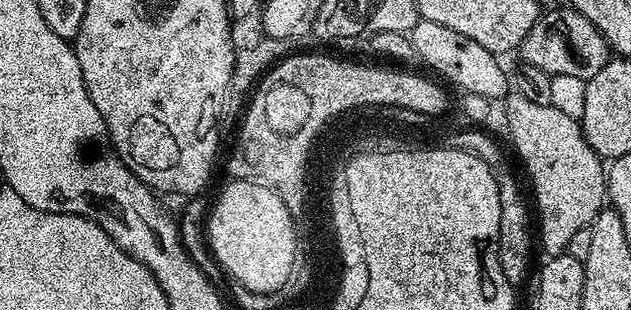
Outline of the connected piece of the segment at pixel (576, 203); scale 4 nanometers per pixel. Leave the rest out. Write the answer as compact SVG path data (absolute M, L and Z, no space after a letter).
M517 92L507 93L504 99L504 105L506 105L506 126L510 129L510 138L514 141L514 150L518 153L520 161L526 165L526 174L530 177L530 182L534 185L534 198L538 201L538 214L536 210L536 222L542 225L542 242L540 238L540 246L547 251L547 255L553 256L556 254L565 254L568 248L568 240L572 240L572 236L575 232L580 232L580 228L590 226L594 221L594 217L604 209L604 203L607 201L606 197L606 166L604 165L603 159L599 158L598 153L594 151L588 144L588 140L584 136L582 131L581 121L572 116L568 116L565 112L560 112L560 108L555 106L544 104L535 104L533 100L528 100L528 96L519 94Z

